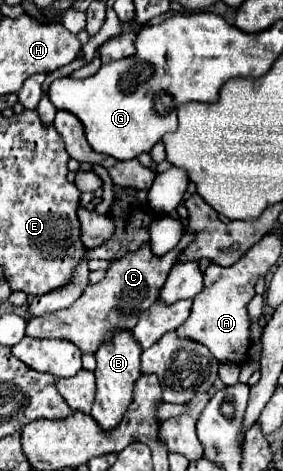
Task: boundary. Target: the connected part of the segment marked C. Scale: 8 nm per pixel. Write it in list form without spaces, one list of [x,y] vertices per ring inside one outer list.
[[[183,233],[179,245],[161,257],[151,251],[149,243],[143,243],[137,251],[131,251],[129,255],[113,261],[109,265],[105,277],[99,283],[89,285],[85,289],[85,293],[71,307],[57,311],[55,315],[31,319],[27,323],[27,335],[41,337],[41,339],[43,337],[67,339],[67,341],[75,343],[81,349],[81,353],[95,353],[111,329],[133,329],[135,327],[139,315],[143,311],[147,311],[147,307],[151,307],[151,303],[155,303],[159,299],[161,287],[167,281],[171,267],[177,263],[183,249],[193,241],[195,241],[193,233],[191,235]]]

